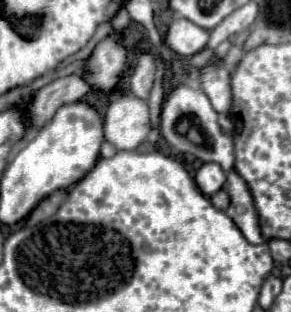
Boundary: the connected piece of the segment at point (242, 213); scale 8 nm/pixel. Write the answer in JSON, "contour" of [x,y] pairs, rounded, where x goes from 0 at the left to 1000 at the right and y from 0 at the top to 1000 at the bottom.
{"contour":[[[804,542],[784,554],[784,619],[797,631],[797,657],[777,670],[777,689],[797,696],[797,708],[818,721],[818,734],[859,779],[921,779],[921,766],[893,740],[866,625],[852,619],[838,574]]]}

